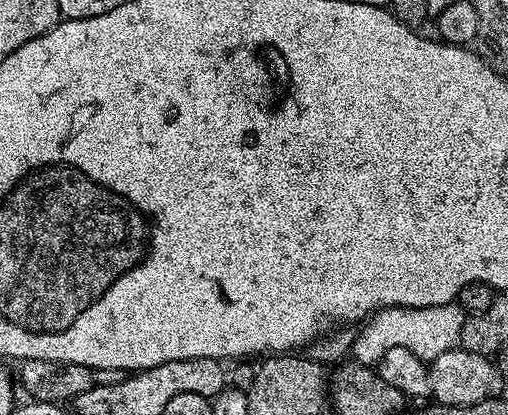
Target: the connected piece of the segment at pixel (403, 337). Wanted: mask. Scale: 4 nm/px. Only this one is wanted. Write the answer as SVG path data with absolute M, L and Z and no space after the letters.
M457 301L428 308L389 306L387 310L371 313L368 321L361 327L363 330L359 329L355 333L352 349L353 361L374 364L381 355L392 348L404 348L415 354L417 358L432 360L459 345L463 321L464 311Z

